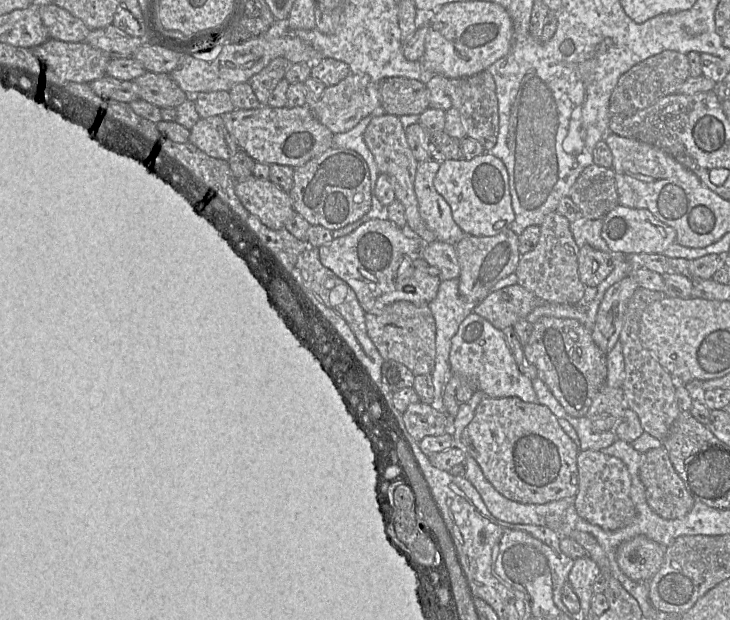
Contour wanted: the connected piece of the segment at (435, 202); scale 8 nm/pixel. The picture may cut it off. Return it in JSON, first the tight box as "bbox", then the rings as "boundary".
{"bbox":[414,159,465,245],"boundary":[[[428,159],[419,162],[414,180],[420,216],[435,234],[436,240],[456,245],[465,233],[455,223],[446,200],[437,192],[433,181],[442,162]]]}

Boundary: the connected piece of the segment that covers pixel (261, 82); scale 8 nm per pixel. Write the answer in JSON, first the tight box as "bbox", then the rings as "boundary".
{"bbox":[248,57,291,106],"boundary":[[[278,57],[248,80],[261,106],[268,106],[267,102],[271,93],[284,78],[290,65],[291,63],[287,59]]]}

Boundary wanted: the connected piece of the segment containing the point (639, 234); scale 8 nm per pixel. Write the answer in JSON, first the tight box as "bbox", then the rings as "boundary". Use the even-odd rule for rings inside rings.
{"bbox":[601,204,676,254],"boundary":[[[621,204],[604,217],[601,236],[613,252],[625,254],[663,254],[676,240],[675,230],[658,220],[649,210]]]}

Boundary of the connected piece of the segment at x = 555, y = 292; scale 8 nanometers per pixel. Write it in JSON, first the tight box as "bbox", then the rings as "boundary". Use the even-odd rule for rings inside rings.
{"bbox":[515,212,585,305],"boundary":[[[557,212],[548,214],[540,227],[537,245],[531,251],[520,256],[515,270],[517,284],[545,302],[576,305],[583,303],[585,285],[580,281],[578,273],[577,246],[570,230],[570,223]]]}

